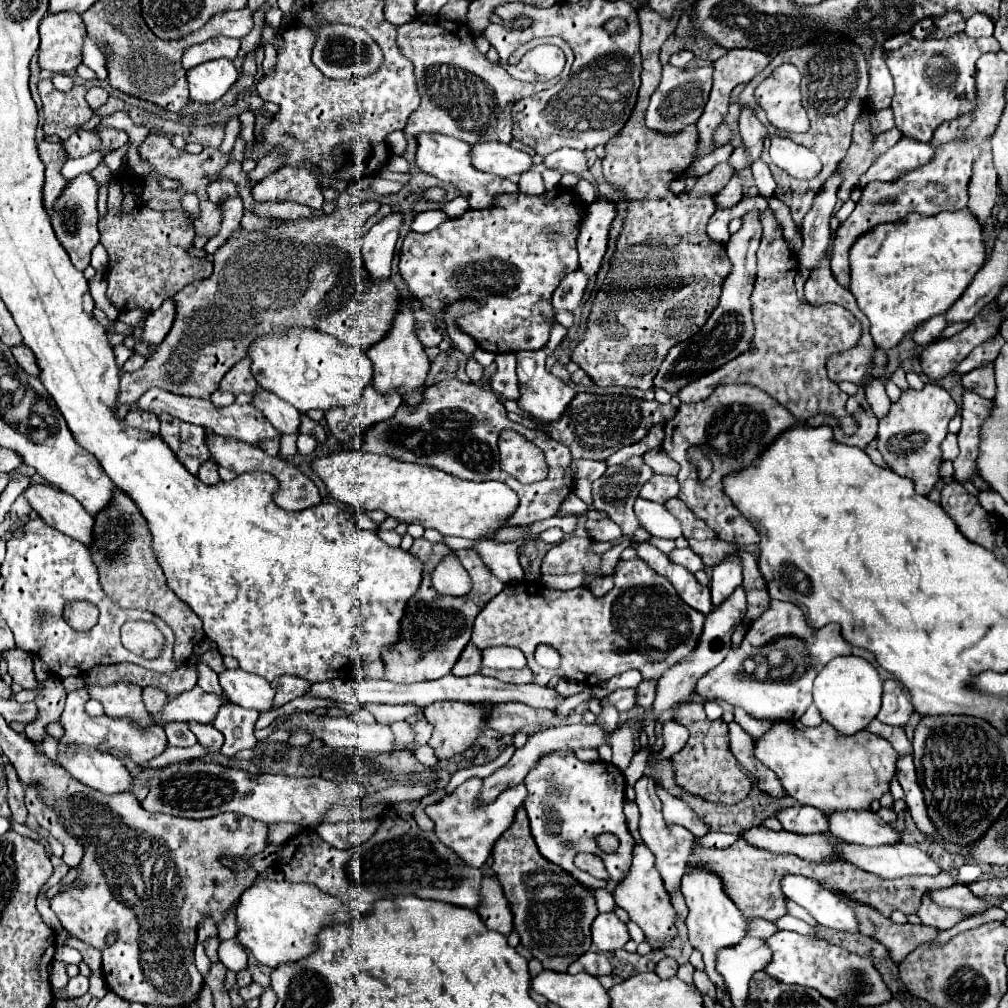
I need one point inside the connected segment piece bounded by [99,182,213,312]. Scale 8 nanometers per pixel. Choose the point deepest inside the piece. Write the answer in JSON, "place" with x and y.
{"place":[147,260]}

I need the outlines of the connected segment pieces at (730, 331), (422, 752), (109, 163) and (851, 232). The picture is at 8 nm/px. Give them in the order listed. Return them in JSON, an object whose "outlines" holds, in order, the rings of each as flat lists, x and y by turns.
{"outlines":[[[755,212,745,214,743,226,739,232,735,232,727,244,727,254,733,264,731,274,723,282,723,294,719,300,719,306,711,314,711,318,705,322,705,326,691,338,675,344,667,358,663,360,657,376,655,376,655,386,661,386,669,390,671,394,677,394,683,386,689,382,695,382,695,378,701,378,703,374,717,370,719,366,727,364,729,360,737,358,739,354,745,354,751,346,751,338,755,334,753,326,753,312,751,312,751,292,753,292,753,282,755,282,755,252,761,242,761,222]],[[425,744,425,746,415,746,413,748,413,754,415,754,415,758,423,764,423,766,431,766,431,768,435,768,437,766,437,758,435,758,435,754,433,754,433,750]],[[130,142,123,145,121,148,107,154,104,157,104,163,111,170,112,174,117,174,123,166,123,156,126,154,129,149]],[[967,140,947,142,943,146,935,148,935,154,927,166,919,166,907,174,903,174,899,180,893,182,871,182,863,188,861,202,855,206,853,214,843,222,835,236,833,246,833,258,831,258,831,270,835,280,849,288,849,250,855,244,855,238,859,234,873,230,881,222,899,222,907,214,917,212,921,216,935,216,943,210,955,212,967,206,967,182,971,180,971,166,975,160,975,144]]]}

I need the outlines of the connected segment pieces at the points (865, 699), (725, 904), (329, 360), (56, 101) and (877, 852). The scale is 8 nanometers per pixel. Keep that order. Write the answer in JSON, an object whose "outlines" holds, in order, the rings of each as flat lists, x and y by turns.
{"outlines":[[[839,656,833,658,817,674,813,686,813,702,819,708,825,722,829,722,839,734,851,736,859,730,867,730,869,722,881,710,881,688,883,680,867,660,857,656]],[[695,868,691,872,687,872,681,880,681,892,685,896,687,908,689,908,689,916,687,916,687,928,689,928,689,940,691,946,699,952,703,952,703,962,705,962,705,972,709,976,709,980,727,992,727,984,723,982,723,976,715,970,717,964,717,952,727,948,727,946,735,946,739,944,745,934,747,934,747,920,743,918,743,914,739,914,739,908,731,902,731,898,723,892,723,884,719,880,719,876,703,870,703,868]],[[289,330,289,334,267,334,259,340,255,340,249,348,249,356,253,358,251,362,251,372,257,380,257,384,269,388,273,394,295,406,301,414,309,410,321,410,323,414,331,408,347,408,363,396,363,390,367,384,373,382,373,364,367,358,367,352,359,350,353,346,343,346,335,342,333,336,317,332,317,330]],[[51,78,39,82,39,96,43,100,45,114,45,136,55,134,65,138,89,122,93,112,85,102,85,92,85,86,73,86,69,92,61,92,53,86]],[[843,844,841,850,847,862,881,878,903,878,913,874,937,876,943,872,943,868,937,862,933,862,925,852,921,852,917,846,911,844,877,846,877,848]]]}

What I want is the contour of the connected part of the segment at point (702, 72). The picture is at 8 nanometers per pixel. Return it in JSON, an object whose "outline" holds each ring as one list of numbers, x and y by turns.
{"outline":[[671,64,663,66,663,80,655,94,651,96,651,104,647,108,645,122,649,128,675,134,681,132,687,124,693,124,703,114,703,106,707,104,709,92,711,92,711,78,713,78,713,66,697,66,697,68,675,68]]}

